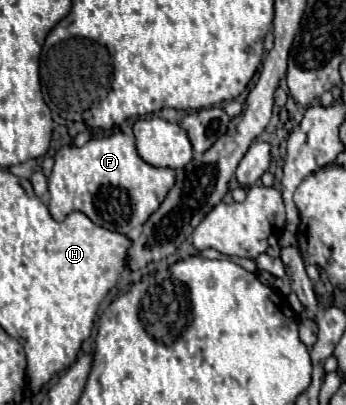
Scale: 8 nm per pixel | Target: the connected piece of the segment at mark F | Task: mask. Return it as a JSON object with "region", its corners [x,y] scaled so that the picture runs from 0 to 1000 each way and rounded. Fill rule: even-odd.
{"region":[[[361,328],[263,343],[240,363],[188,358],[153,383],[153,393],[159,407],[142,437],[142,521],[153,541],[182,546],[199,526],[234,521],[275,556],[350,580],[373,580],[384,565],[402,565],[471,501],[506,452],[506,422],[419,402],[396,383],[390,343]]]}

